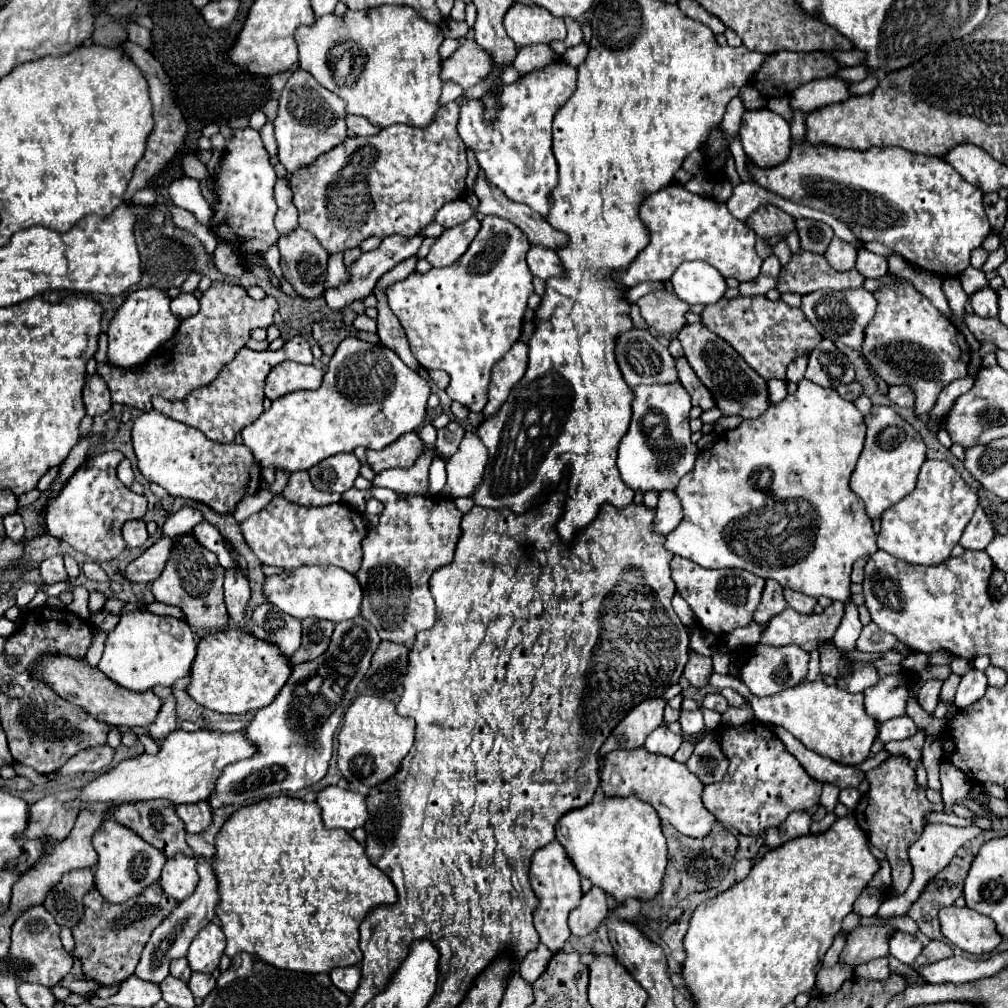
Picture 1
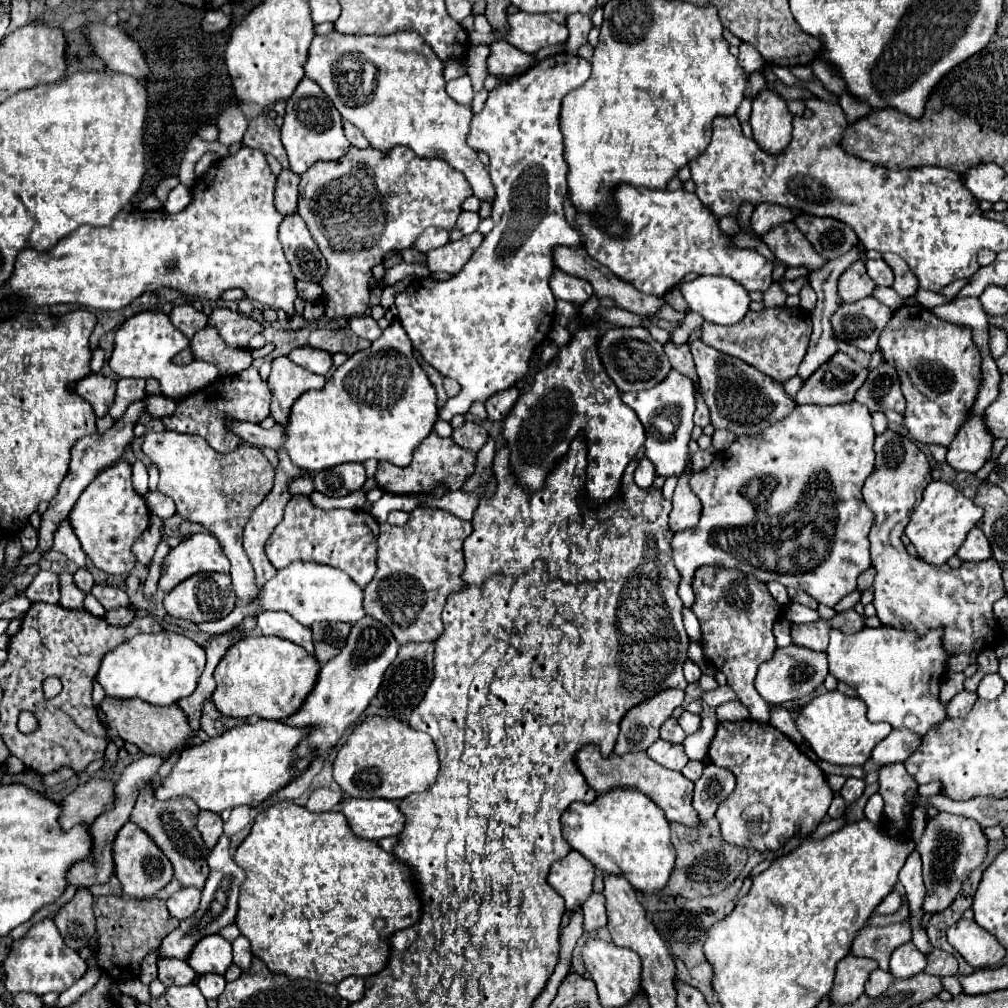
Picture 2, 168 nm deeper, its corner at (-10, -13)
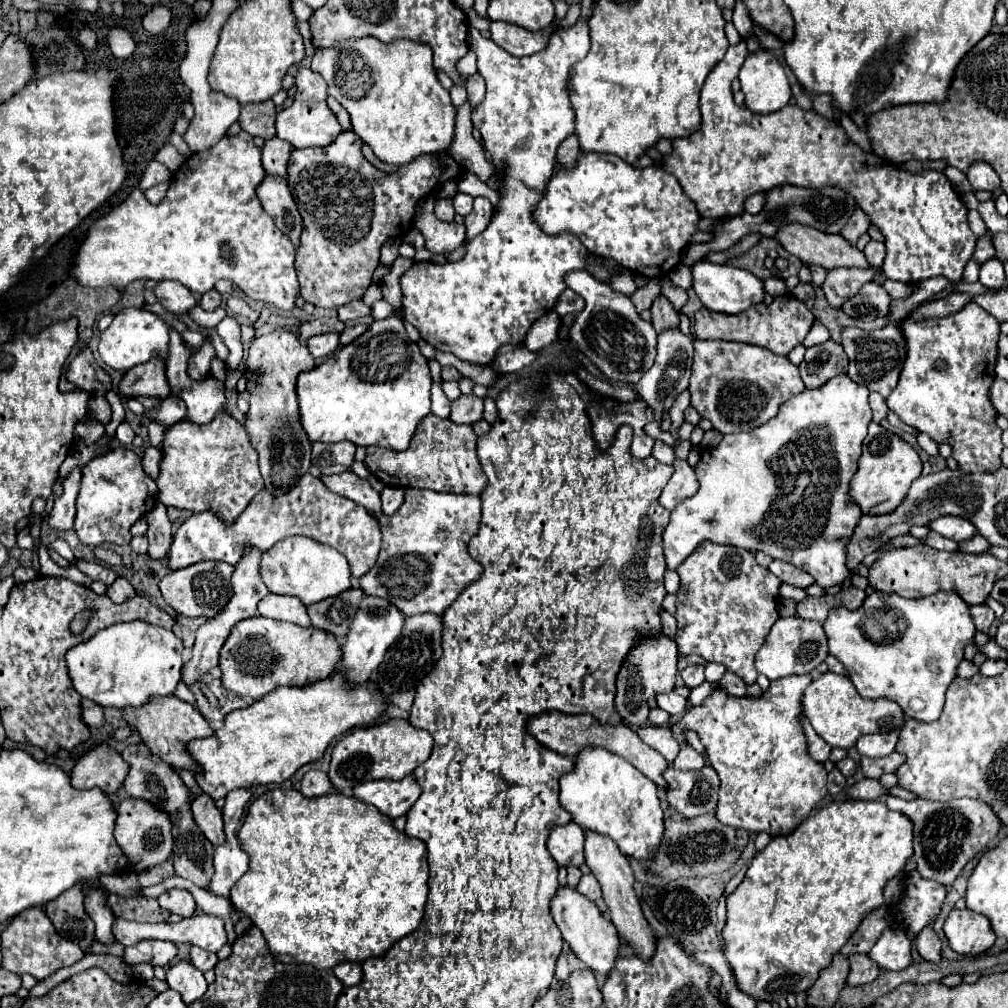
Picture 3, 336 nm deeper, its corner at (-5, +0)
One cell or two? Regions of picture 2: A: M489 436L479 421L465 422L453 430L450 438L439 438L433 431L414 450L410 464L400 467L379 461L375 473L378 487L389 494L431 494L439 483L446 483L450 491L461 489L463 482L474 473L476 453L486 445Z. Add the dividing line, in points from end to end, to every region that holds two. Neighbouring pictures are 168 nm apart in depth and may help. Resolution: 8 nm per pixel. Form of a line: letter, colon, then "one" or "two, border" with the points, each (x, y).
A: two, border (451, 436), (455, 444), (475, 454)

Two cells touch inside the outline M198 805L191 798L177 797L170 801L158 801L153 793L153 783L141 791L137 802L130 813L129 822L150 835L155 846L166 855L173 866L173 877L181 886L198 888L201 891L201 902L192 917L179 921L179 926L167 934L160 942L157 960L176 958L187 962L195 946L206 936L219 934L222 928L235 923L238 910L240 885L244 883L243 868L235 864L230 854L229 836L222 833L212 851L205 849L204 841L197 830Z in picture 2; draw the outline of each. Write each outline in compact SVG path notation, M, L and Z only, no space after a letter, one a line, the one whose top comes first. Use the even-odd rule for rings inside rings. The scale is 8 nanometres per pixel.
M149 783L146 789L139 794L134 809L130 813L129 822L133 822L138 829L150 835L155 846L170 860L171 866L173 866L173 877L176 877L181 886L198 888L201 891L209 874L207 865L209 850L205 849L204 841L197 830L198 813L200 812L198 805L195 805L188 797L158 801L153 793L153 783Z
M222 833L214 849L209 851L207 865L209 867L209 874L203 890L201 890L201 902L198 910L196 910L196 913L192 917L179 921L179 926L163 938L162 942L157 946L158 961L176 958L187 962L191 953L195 951L195 946L198 945L198 942L202 938L206 938L206 936L210 936L211 934L219 934L222 928L235 923L240 885L244 883L245 873L243 872L243 868L239 868L235 864L233 854L230 854L228 835Z

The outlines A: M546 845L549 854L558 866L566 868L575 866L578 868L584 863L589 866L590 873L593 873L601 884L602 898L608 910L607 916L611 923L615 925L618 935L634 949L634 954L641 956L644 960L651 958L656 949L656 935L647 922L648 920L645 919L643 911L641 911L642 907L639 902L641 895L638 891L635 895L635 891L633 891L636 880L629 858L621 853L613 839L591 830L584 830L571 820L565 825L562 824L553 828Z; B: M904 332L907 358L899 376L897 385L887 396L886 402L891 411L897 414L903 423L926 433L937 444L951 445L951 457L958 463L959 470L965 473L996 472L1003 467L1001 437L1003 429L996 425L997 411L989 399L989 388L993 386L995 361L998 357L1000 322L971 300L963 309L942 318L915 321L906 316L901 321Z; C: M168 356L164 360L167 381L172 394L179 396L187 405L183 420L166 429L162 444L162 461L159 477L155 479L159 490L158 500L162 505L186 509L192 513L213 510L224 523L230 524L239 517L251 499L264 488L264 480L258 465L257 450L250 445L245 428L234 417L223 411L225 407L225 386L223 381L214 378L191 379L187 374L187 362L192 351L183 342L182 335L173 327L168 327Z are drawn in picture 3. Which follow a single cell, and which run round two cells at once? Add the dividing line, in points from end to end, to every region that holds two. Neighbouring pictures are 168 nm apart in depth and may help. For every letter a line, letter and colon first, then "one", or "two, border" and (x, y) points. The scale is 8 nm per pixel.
A: two, border (585, 830), (582, 848), (585, 862)
B: one
C: two, border (222, 410), (218, 411), (212, 419), (205, 423), (197, 424), (189, 420), (183, 420)

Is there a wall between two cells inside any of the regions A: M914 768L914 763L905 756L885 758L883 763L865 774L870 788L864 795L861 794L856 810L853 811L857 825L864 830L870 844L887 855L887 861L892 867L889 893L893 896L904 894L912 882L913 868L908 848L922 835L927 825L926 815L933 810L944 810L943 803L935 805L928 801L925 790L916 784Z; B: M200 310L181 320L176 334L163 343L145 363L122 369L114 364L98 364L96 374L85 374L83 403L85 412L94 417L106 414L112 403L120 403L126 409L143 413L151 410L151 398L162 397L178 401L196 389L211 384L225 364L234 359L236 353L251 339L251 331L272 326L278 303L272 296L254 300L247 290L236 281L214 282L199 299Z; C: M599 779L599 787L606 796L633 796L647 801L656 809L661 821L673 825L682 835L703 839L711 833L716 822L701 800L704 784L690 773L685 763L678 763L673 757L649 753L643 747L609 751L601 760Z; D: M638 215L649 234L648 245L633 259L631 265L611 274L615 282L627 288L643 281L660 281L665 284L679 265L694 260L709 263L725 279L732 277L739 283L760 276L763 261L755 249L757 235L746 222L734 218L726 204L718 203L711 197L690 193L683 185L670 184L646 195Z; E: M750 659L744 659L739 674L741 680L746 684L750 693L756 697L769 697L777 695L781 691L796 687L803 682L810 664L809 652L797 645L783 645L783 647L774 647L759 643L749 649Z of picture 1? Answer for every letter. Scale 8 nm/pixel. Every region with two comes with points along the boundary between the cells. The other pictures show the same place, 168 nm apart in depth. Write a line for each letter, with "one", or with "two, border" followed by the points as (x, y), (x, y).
A: one
B: two, border (97, 371), (105, 382), (113, 402)
C: one
D: one
E: one

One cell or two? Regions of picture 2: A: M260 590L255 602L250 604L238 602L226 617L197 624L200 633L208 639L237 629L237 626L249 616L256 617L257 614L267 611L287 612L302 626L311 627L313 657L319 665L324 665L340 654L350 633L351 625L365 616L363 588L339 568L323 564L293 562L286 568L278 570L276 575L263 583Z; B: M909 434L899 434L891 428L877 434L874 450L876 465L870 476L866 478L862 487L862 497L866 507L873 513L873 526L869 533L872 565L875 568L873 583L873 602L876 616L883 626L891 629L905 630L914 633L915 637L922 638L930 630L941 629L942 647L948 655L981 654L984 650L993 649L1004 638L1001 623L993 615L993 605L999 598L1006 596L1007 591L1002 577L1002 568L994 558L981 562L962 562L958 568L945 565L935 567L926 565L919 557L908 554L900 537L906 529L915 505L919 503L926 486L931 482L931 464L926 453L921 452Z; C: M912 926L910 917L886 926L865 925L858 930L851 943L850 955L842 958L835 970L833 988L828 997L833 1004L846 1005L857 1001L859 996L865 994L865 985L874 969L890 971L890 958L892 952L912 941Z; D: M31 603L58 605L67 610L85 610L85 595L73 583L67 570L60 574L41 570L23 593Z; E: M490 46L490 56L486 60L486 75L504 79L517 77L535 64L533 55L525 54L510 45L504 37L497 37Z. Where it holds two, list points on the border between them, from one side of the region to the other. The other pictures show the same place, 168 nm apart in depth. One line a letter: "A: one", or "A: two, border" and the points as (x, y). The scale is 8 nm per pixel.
A: two, border (350, 625), (347, 622), (326, 621), (315, 622), (310, 626)
B: one
C: two, border (850, 955), (870, 957), (877, 963), (879, 968)
D: two, border (59, 574), (60, 589), (59, 603)
E: one

